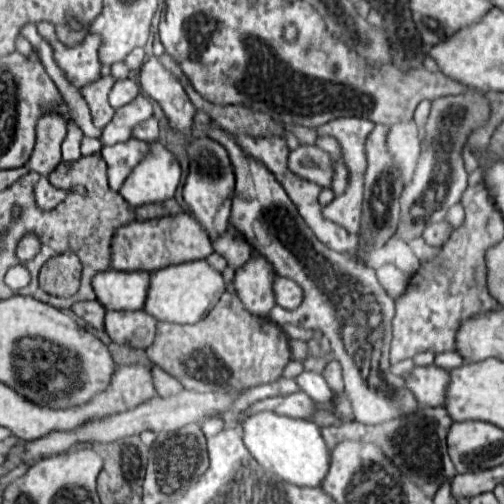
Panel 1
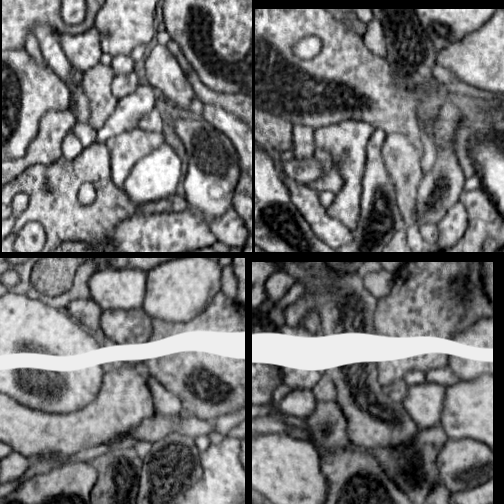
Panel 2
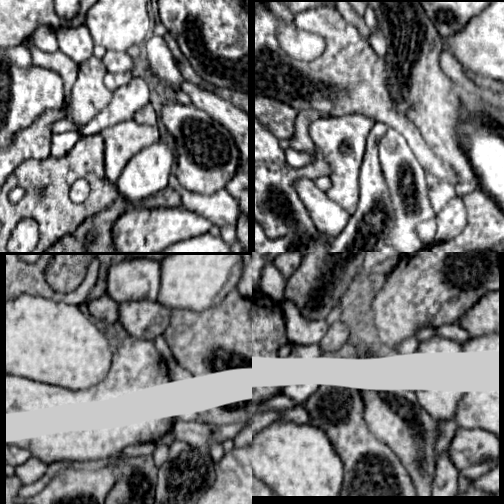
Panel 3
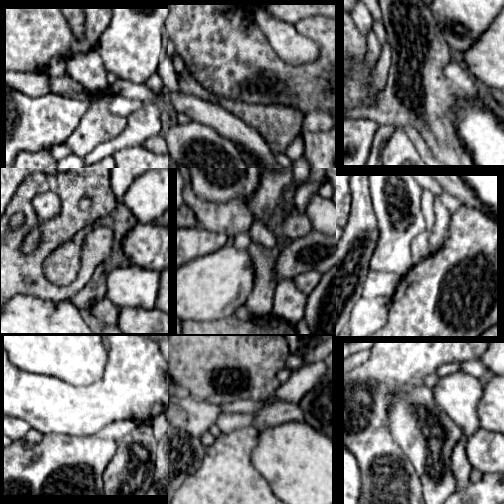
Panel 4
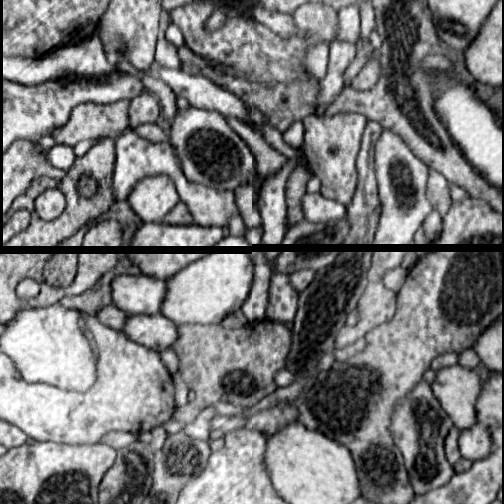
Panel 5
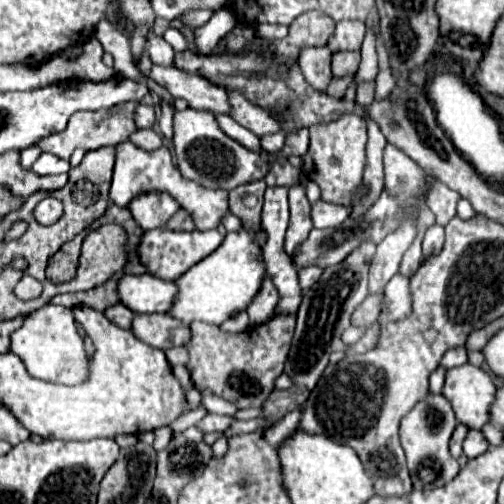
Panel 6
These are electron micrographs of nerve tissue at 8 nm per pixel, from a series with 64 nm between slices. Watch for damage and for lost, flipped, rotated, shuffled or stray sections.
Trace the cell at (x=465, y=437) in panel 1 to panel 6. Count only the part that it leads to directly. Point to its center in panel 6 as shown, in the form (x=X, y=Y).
(x=475, y=445)

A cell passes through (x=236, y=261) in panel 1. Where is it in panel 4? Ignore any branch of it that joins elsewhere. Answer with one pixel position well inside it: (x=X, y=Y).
(x=233, y=219)

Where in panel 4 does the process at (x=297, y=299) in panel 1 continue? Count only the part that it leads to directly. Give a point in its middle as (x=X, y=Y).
(x=306, y=283)

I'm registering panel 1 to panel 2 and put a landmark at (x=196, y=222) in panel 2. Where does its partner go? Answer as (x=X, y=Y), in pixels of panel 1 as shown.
(x=194, y=231)

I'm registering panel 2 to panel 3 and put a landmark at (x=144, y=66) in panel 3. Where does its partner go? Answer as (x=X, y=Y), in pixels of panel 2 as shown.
(x=152, y=73)

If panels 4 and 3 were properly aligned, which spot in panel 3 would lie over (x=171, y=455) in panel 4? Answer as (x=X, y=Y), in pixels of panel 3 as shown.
(x=183, y=474)

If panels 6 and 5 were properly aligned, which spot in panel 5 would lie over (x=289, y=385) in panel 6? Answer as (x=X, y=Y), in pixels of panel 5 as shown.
(x=286, y=384)

